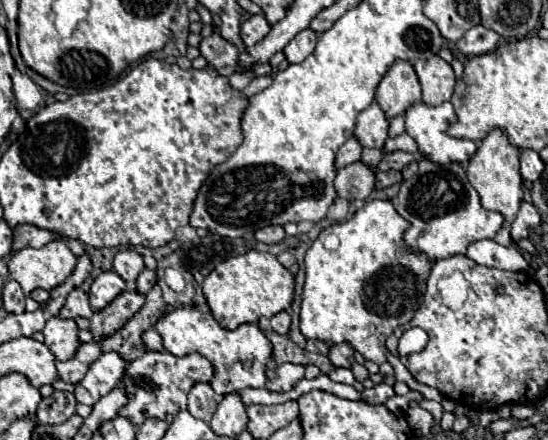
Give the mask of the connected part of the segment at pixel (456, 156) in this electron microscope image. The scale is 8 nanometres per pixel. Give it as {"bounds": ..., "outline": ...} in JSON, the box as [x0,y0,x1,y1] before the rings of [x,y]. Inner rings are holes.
{"bounds":[405,101,477,165],"outline":[[[449,101],[437,105],[437,107],[429,107],[423,103],[415,103],[411,105],[411,109],[407,109],[405,113],[405,131],[417,141],[419,145],[419,153],[439,165],[447,165],[447,163],[465,163],[473,157],[473,153],[477,151],[477,145],[473,141],[465,141],[465,139],[453,139],[447,135],[447,127],[451,123],[457,121],[455,109]]]}

